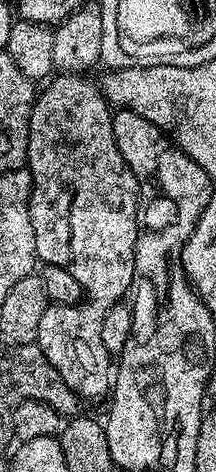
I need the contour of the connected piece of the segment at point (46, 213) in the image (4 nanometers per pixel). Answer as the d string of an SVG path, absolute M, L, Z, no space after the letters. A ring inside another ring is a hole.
M64 73L55 75L42 86L41 92L36 96L35 104L31 107L31 118L29 119L29 143L27 144L26 169L30 171L33 179L31 188L31 222L33 223L33 235L35 236L35 255L40 262L65 267L77 283L81 283L85 298L83 301L73 305L48 304L45 315L41 315L41 327L39 328L39 349L57 367L57 375L65 379L65 383L73 390L80 399L87 397L106 398L113 389L113 357L105 351L105 343L102 342L101 324L105 315L108 314L117 301L124 300L132 292L135 284L135 248L137 247L137 235L139 234L139 184L121 151L117 147L117 139L113 139L113 123L111 122L112 106L107 104L103 98L103 90L98 84L90 81L90 76L78 73ZM47 225L63 225L64 229L47 229Z

